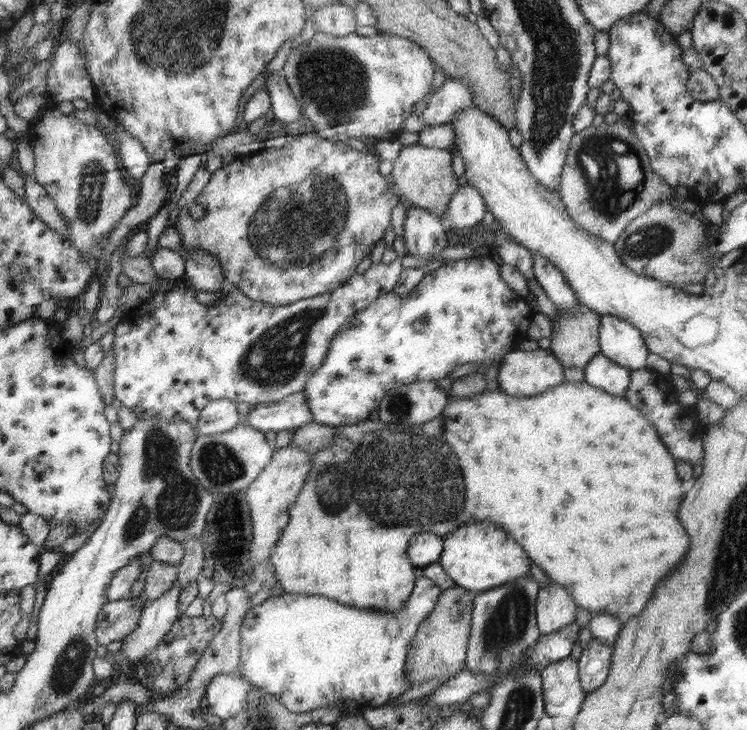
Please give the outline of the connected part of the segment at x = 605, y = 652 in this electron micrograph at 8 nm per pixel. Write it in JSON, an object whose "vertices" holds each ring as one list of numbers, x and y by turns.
{"vertices":[[597,638,583,644,579,658,579,678,587,693,595,692,607,680,610,672,610,653,613,648]]}

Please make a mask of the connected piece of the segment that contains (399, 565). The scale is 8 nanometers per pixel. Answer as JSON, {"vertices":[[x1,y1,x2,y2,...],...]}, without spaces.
{"vertices":[[586,381,564,382,531,397,512,397,497,388,468,398,452,397,444,412,427,423,406,425,388,423,380,419,372,420,368,417,356,424,339,426,332,445,314,453,312,468,305,486,300,490,300,498,296,498,291,506,292,526,284,530,284,542,278,542,268,563,272,572,276,573,284,593,324,594,326,598,336,598,336,602,348,602,348,606,358,606,361,610,402,612,416,580,413,562,408,560,407,555,412,538,423,533,444,538,452,534,458,526,492,522,508,530,508,534,512,534,512,538,516,538,516,542,520,542,520,546,524,546,524,550,532,554,532,562,536,562,550,576,552,582,563,586,574,596,580,609,586,609,591,614,604,612,616,619,624,614,632,617,643,613,654,596,656,585,663,580,662,576,668,576,674,566,680,565,687,555,689,537,684,531,683,523,676,518,682,498,682,479,679,478,674,455,663,440,660,440,655,425,639,408,632,406,628,399,608,394]]}

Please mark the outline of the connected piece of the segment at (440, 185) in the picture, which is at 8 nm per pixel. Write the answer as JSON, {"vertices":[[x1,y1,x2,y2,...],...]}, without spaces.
{"vertices":[[419,143,402,146,398,158,394,160,391,176,402,196,406,196,414,206,422,207,442,219,442,214,448,209,448,202,459,190,458,180,450,164,452,154,448,149,428,148]]}

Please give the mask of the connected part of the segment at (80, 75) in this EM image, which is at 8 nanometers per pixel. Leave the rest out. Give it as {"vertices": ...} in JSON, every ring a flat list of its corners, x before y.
{"vertices":[[60,42,54,52,54,61,48,71,45,92,50,94,52,101,59,104,63,100,84,98,89,104,94,104,96,94,80,54,80,43]]}

